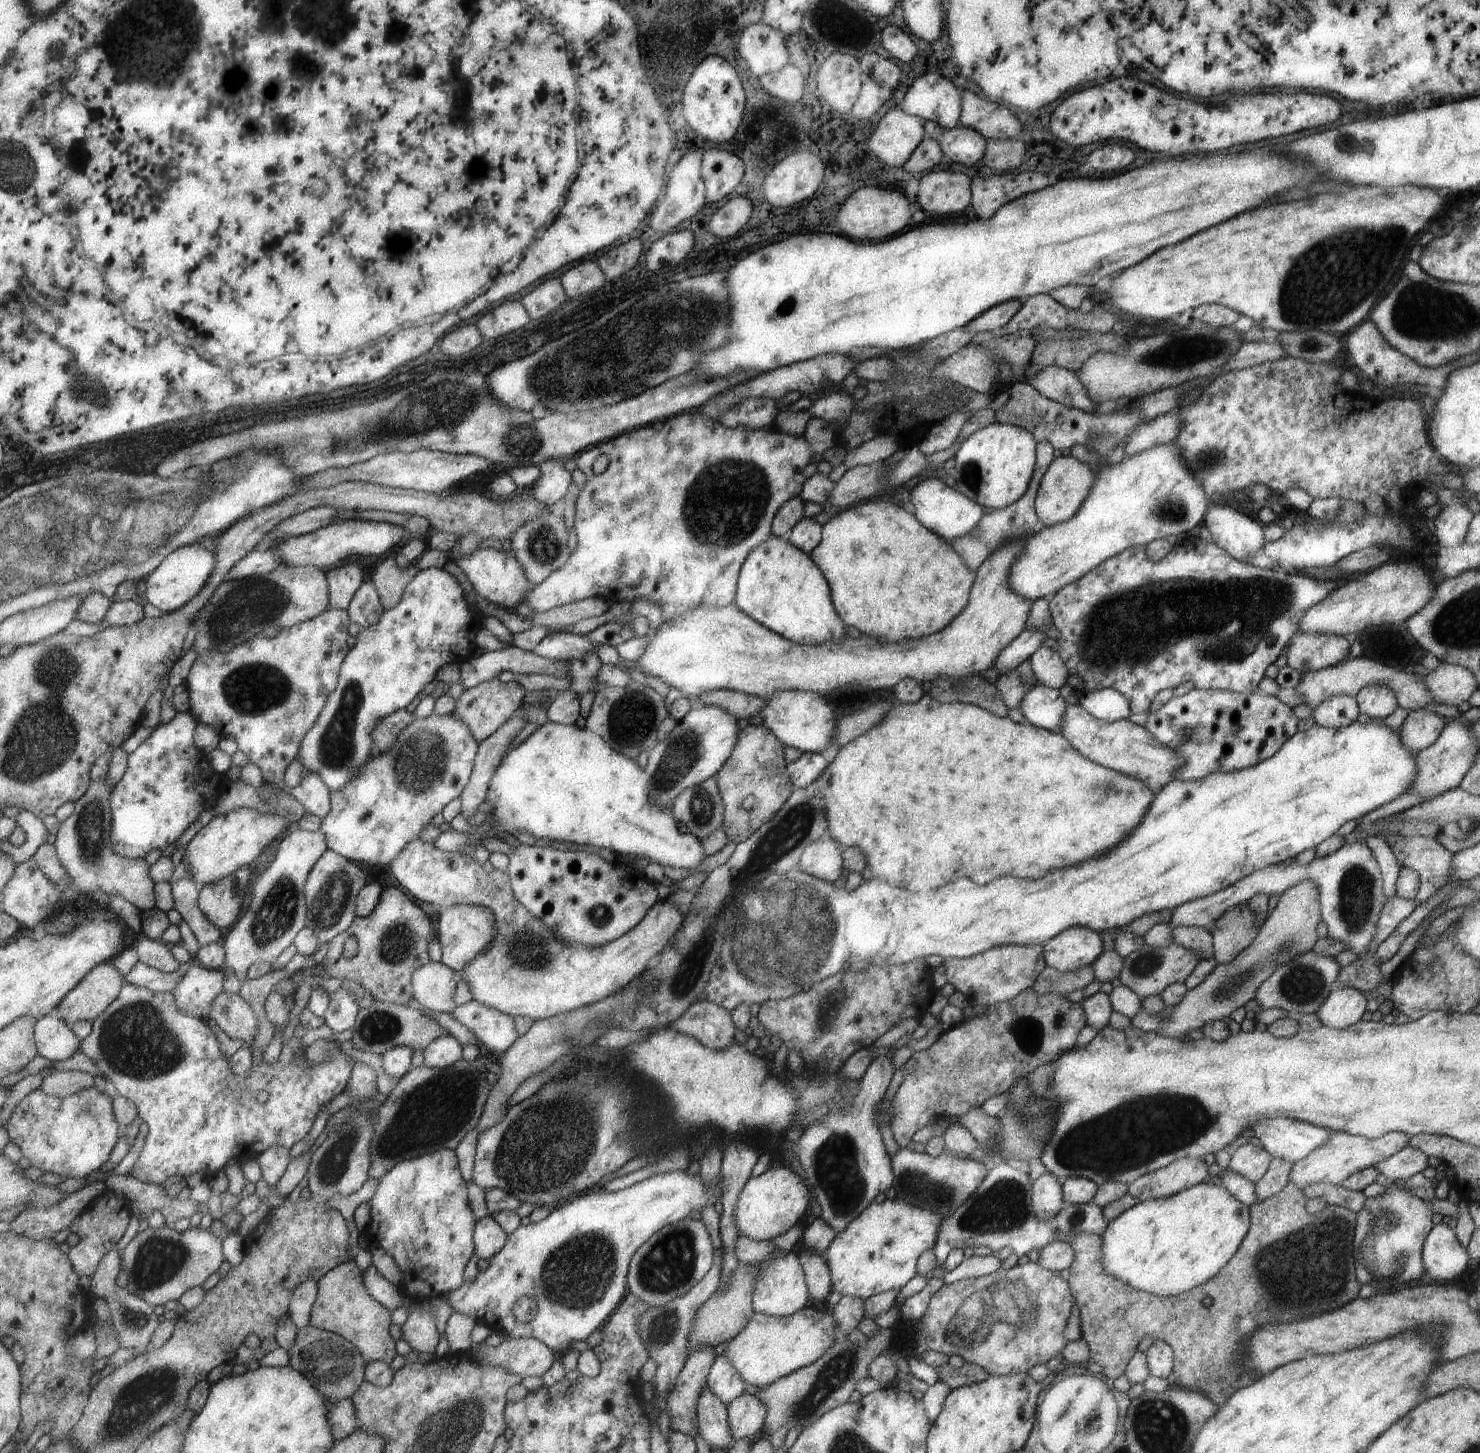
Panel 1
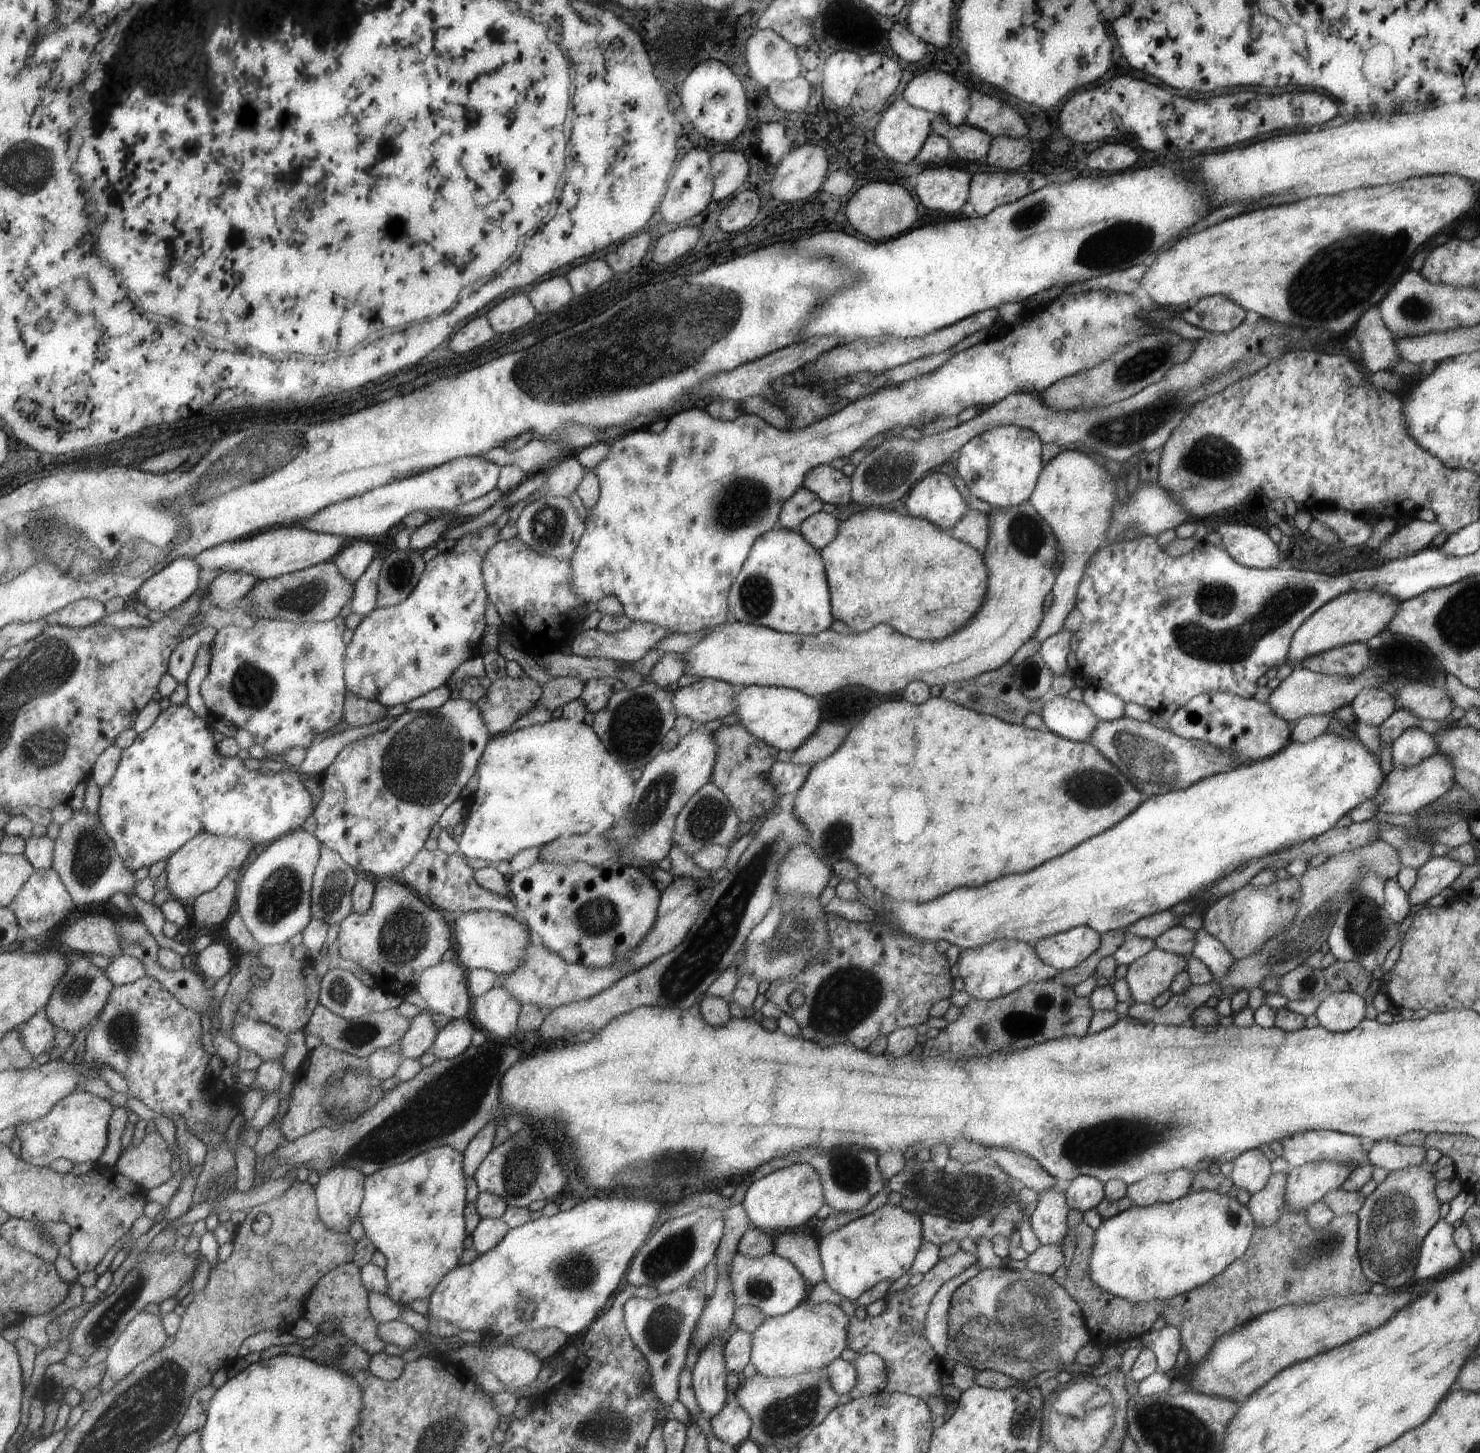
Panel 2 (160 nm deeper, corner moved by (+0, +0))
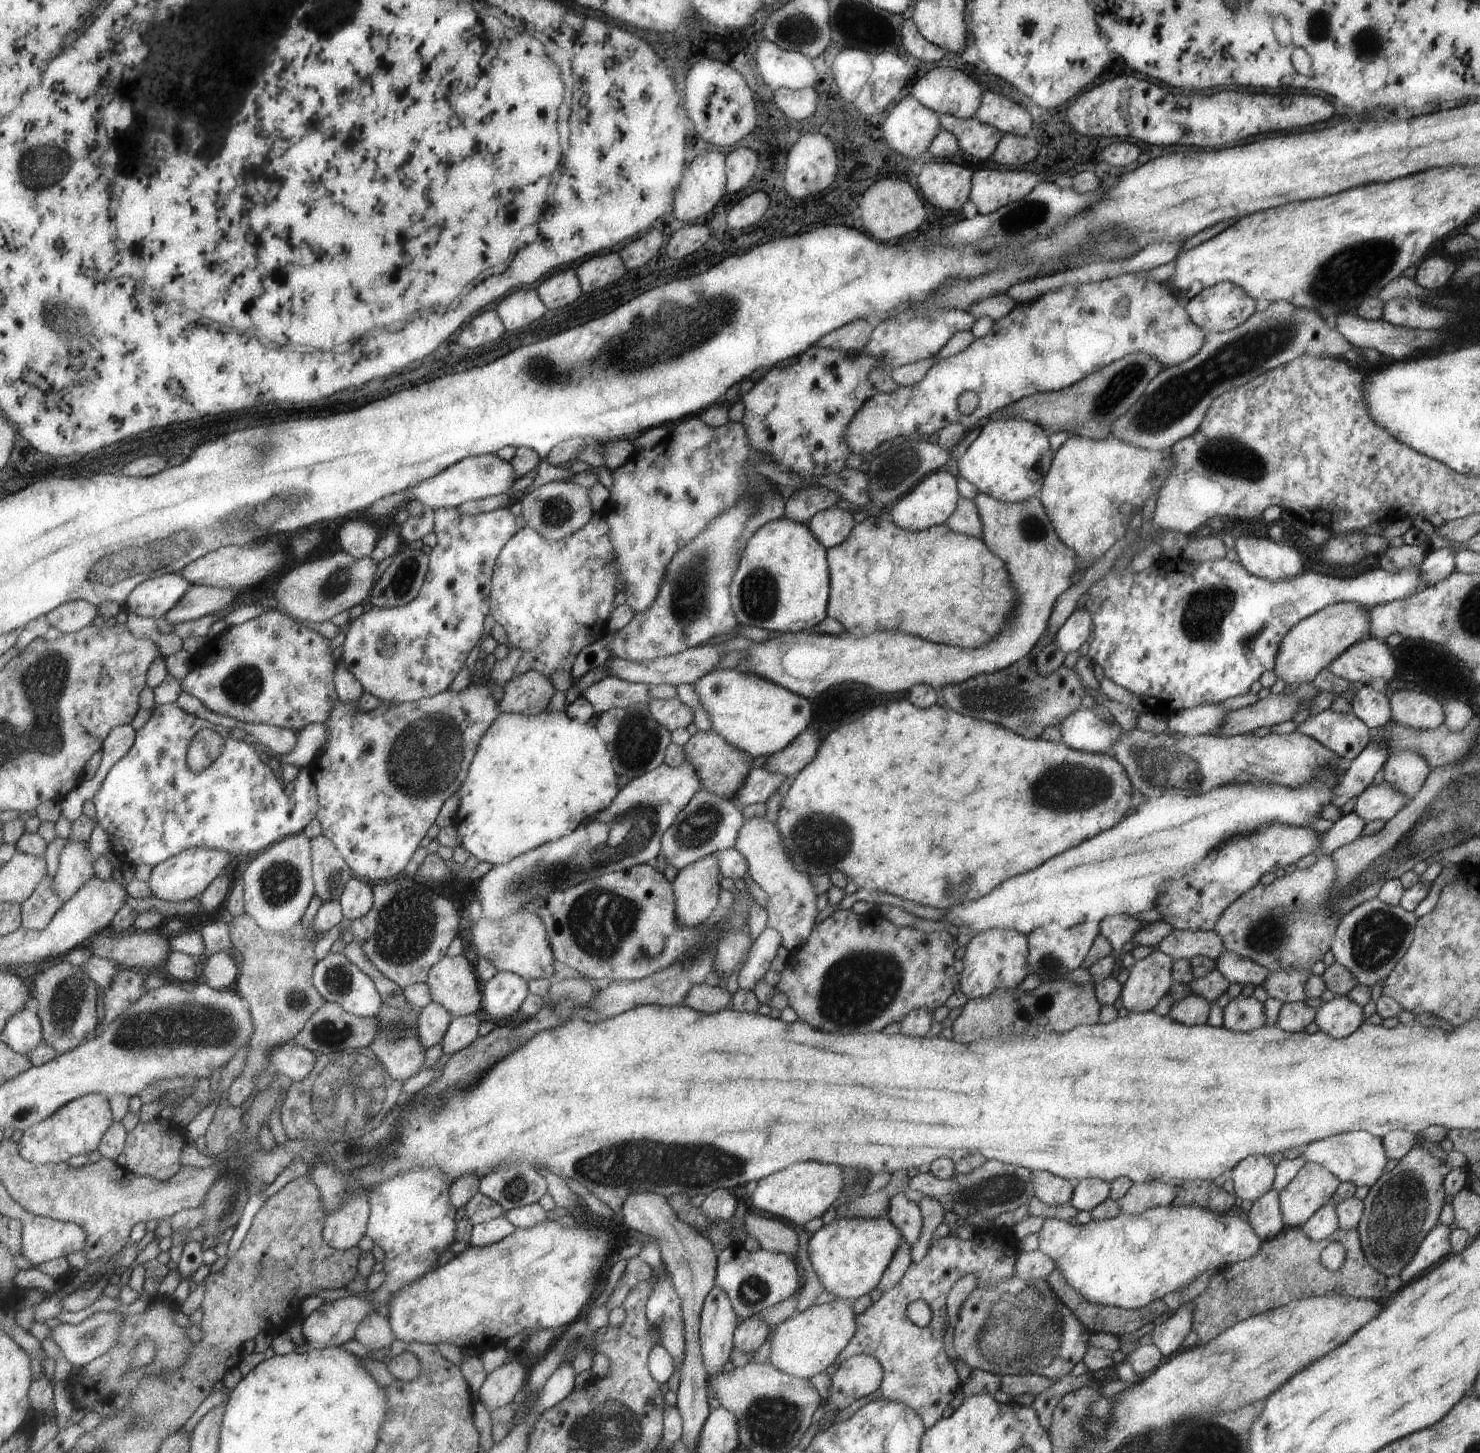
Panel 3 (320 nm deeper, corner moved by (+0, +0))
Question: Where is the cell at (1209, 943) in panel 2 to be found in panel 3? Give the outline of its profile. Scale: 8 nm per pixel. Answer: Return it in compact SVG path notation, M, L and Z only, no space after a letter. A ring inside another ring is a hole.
M1226 949L1213 962L1215 970L1227 980L1228 984L1252 984L1254 987L1261 987L1263 980L1269 976L1270 972L1256 965L1255 962L1240 958L1237 954Z

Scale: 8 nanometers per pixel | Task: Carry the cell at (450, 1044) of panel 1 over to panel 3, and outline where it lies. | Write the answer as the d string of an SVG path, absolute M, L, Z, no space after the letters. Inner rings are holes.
M477 1014L456 1017L451 1022L442 1043L445 1054L457 1053L474 1044L480 1038L479 1026L481 1026L481 1018Z

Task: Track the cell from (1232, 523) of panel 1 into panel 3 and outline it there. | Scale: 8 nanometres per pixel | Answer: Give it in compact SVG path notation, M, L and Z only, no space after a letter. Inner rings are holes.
M1239 536L1235 538L1233 550L1238 563L1252 576L1271 580L1283 580L1297 576L1305 570L1299 552L1284 542L1277 543L1265 538Z

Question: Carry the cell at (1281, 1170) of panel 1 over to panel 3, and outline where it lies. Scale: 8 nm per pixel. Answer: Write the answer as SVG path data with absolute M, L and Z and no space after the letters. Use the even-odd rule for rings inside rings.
M1274 1188L1257 1198L1246 1216L1259 1241L1273 1239L1275 1234L1285 1229L1279 1209L1279 1194Z

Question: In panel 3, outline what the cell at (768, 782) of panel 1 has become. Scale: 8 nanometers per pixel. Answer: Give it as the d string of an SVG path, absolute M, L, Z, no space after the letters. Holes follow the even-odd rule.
M696 730L693 735L685 742L682 747L685 758L691 762L701 787L711 794L719 797L725 797L731 801L735 798L735 792L741 790L745 784L745 776L751 770L751 760L749 754L737 750L737 746L731 746L721 734L715 734L713 730L699 731Z

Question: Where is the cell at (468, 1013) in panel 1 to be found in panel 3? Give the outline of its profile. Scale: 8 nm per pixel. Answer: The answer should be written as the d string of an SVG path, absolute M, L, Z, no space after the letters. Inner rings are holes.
M496 972L495 977L485 985L482 990L483 1005L482 1010L489 1014L492 1021L501 1020L513 1015L519 1010L523 1000L527 997L528 988L526 981L513 974L513 972Z

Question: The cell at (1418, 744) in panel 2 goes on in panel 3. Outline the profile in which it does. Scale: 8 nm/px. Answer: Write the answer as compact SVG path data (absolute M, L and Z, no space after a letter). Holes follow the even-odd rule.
M1405 748L1399 752L1391 752L1382 769L1382 782L1387 782L1387 786L1399 790L1409 801L1419 792L1431 772L1423 756L1415 754L1415 750Z

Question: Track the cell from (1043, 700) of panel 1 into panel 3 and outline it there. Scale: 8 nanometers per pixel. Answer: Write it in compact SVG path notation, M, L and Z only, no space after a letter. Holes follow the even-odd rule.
M1097 703L1091 708L1080 707L1063 716L1057 728L1061 743L1072 750L1107 755L1112 755L1111 746L1121 732L1111 714Z

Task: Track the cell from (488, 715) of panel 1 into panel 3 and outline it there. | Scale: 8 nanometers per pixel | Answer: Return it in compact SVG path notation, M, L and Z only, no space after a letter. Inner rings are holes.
M535 671L511 678L502 688L503 696L498 703L499 712L527 716L543 713L556 692L550 678Z

